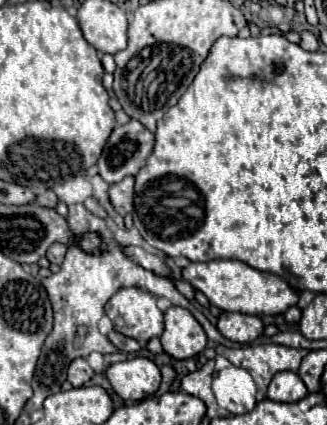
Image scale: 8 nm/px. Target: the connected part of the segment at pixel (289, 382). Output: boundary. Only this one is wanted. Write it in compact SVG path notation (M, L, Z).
M280 371L278 375L274 375L274 379L268 385L268 399L272 399L272 401L294 403L306 395L308 395L306 385L292 371Z

